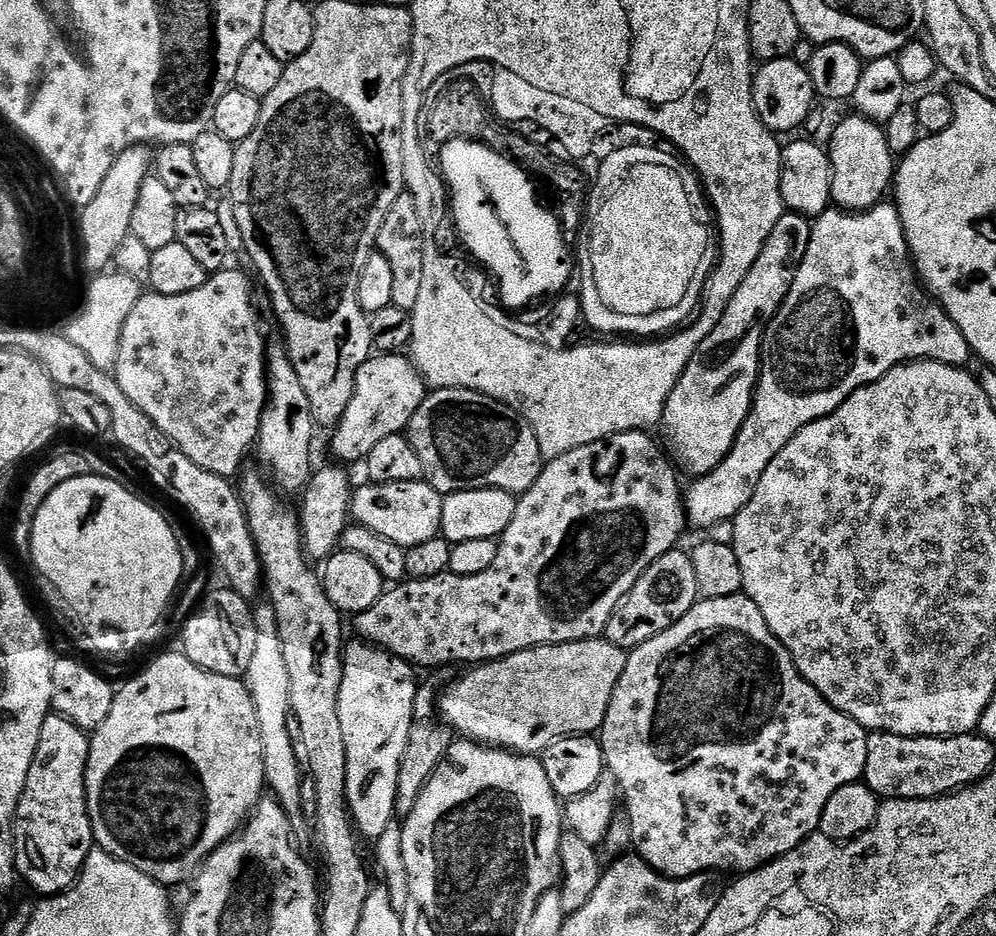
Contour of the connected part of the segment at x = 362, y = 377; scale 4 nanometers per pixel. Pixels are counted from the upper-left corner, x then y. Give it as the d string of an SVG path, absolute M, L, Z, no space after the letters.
M373 355L358 370L354 398L350 398L346 414L342 414L340 423L331 433L332 452L337 456L336 460L345 465L355 460L367 461L370 450L374 450L382 438L399 436L407 429L410 418L414 418L414 410L422 406L425 395L426 381L407 355Z

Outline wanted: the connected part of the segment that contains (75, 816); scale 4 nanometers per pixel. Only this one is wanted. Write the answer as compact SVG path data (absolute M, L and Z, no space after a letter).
M50 714L42 722L42 738L26 778L26 790L16 811L16 870L21 881L24 880L41 897L58 896L67 892L84 871L86 858L94 847L92 839L92 819L88 813L88 795L84 785L84 775L88 765L89 733L82 731L74 722L64 716Z

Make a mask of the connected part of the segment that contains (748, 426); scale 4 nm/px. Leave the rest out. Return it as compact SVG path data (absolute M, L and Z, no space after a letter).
M881 202L873 208L867 208L865 212L846 212L835 206L829 207L828 211L812 220L810 246L806 246L806 254L798 266L794 286L790 286L790 294L786 294L776 316L764 330L764 344L760 347L760 377L756 383L752 409L746 422L742 422L742 430L738 430L738 438L734 438L734 446L730 454L726 454L726 458L714 470L710 470L710 474L697 476L689 483L692 484L689 488L687 485L684 492L687 523L691 527L693 524L696 528L707 530L718 522L736 517L746 506L746 502L754 498L754 490L758 490L758 482L762 482L762 474L766 474L766 466L770 466L770 462L778 458L778 450L782 450L782 446L786 446L786 442L790 442L790 438L794 438L794 434L798 434L798 430L802 430L810 422L838 410L838 406L842 406L842 402L846 402L846 398L850 398L850 394L854 394L859 388L878 382L878 378L882 378L900 364L907 364L909 360L933 360L958 368L967 365L968 356L970 357L970 349L962 330L958 330L958 326L929 295L913 265L912 254L908 251L908 243L904 237L902 218L898 214L895 203Z

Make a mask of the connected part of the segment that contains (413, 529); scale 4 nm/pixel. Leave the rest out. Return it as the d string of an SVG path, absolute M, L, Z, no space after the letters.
M424 480L389 484L364 482L360 489L353 491L350 516L355 523L374 530L374 534L382 534L382 538L390 538L390 542L407 550L441 535L443 505L444 497Z

